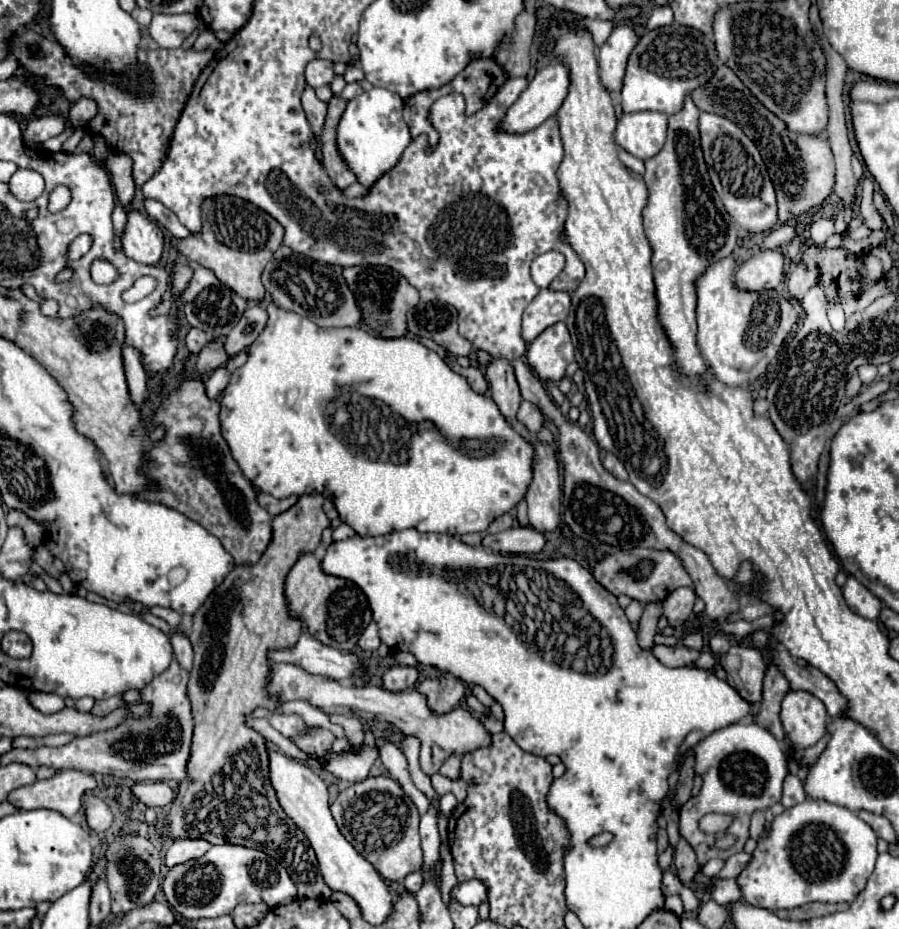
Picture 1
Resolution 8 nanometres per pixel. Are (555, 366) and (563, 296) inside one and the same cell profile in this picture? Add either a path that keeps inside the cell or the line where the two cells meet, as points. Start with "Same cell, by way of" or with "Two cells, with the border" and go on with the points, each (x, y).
Two cells, with the border (528, 344), (531, 344), (547, 327), (558, 322), (565, 323)

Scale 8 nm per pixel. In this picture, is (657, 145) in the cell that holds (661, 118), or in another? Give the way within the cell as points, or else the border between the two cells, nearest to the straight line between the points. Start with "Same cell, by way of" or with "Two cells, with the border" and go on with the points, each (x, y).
Same cell, by way of (657, 132)

